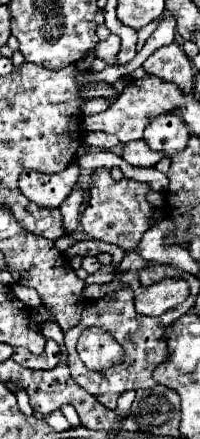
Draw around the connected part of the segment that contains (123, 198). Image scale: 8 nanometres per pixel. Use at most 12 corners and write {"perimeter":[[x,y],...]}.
{"perimeter":[[91,177],[81,225],[91,239],[137,253],[153,207],[147,183]]}

